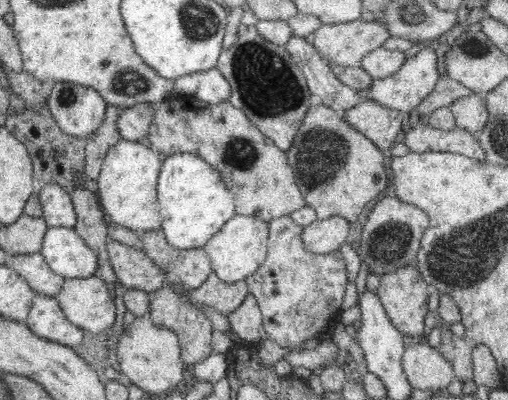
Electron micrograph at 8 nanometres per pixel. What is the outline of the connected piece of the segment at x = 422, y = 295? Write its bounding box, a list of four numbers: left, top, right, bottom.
[376,263,431,339]

